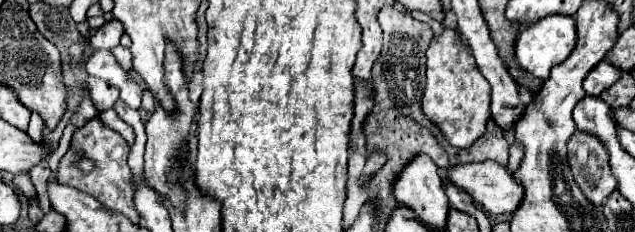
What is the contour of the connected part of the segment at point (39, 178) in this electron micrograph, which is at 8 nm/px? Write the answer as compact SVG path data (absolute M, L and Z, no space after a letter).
M46 154L38 164L34 164L30 168L30 178L32 178L32 184L36 186L38 200L40 200L40 206L44 212L48 212L48 196L46 196L46 188L44 188L44 184L48 182L48 156L50 154Z

